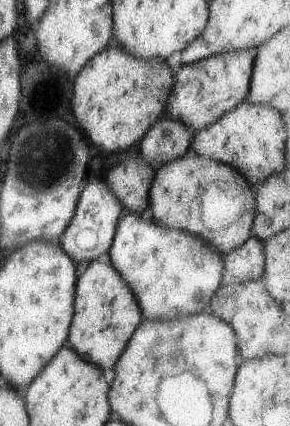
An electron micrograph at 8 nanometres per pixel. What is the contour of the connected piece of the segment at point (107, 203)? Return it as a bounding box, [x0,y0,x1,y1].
[60,178,124,277]

